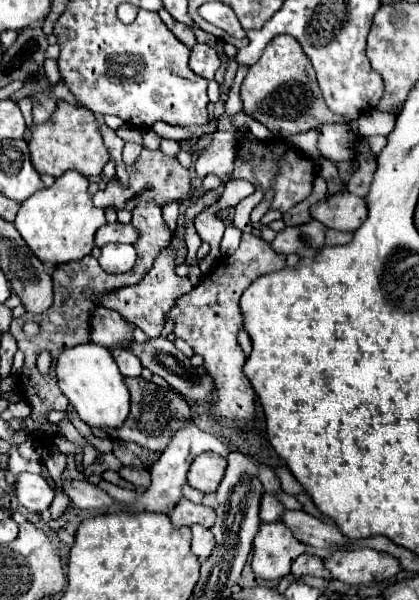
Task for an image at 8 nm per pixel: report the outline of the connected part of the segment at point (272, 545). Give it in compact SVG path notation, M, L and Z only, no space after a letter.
M262 523L254 539L254 557L252 571L260 579L282 579L290 573L292 561L303 553L310 553L321 558L329 557L338 549L314 549L302 545L294 539L292 531L284 523Z

